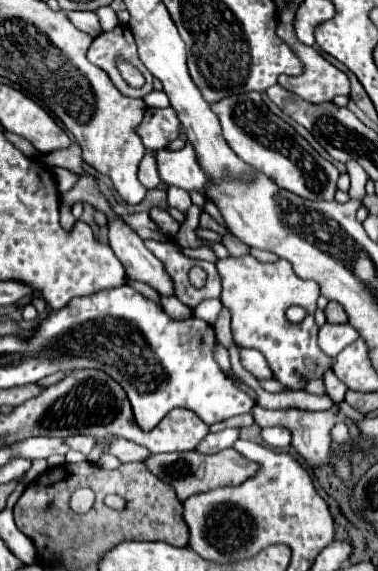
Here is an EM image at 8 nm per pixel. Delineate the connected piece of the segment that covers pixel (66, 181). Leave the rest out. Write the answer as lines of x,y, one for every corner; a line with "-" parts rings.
53,169
53,173
55,173
55,179
57,179
61,193
71,190
73,183
77,183
77,175
71,175
67,169

